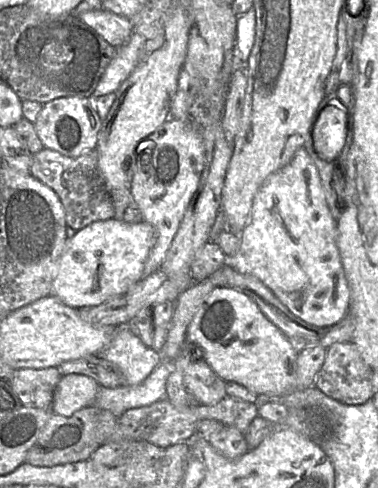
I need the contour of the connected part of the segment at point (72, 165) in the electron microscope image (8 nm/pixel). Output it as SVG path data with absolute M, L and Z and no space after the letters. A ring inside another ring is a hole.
M43 148L33 154L30 173L58 195L65 210L66 223L76 231L94 222L108 220L115 216L112 196L98 167L97 149L72 158Z

